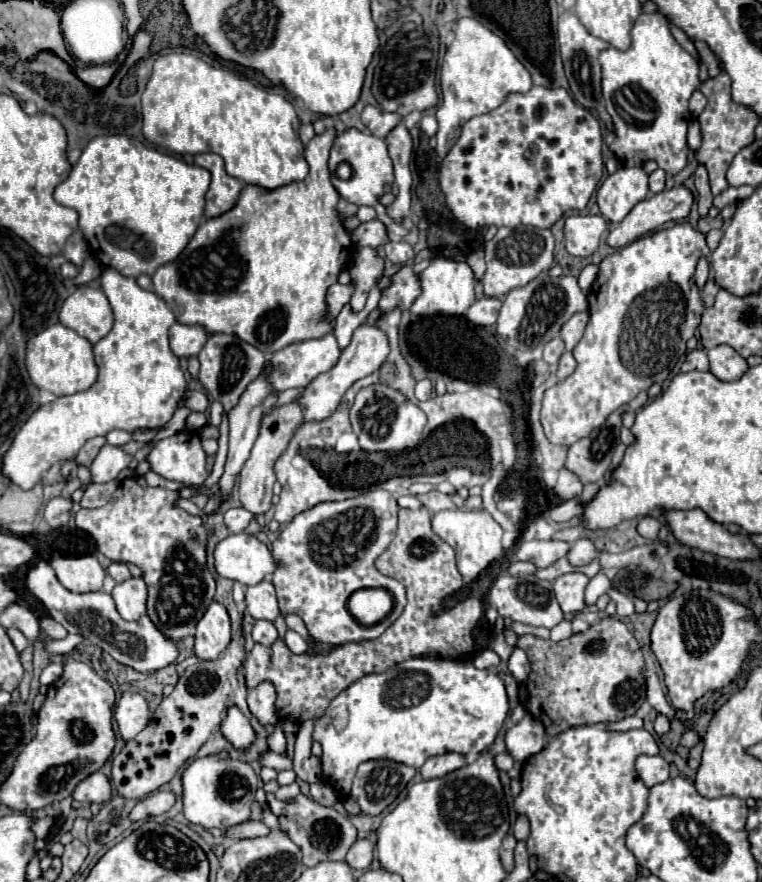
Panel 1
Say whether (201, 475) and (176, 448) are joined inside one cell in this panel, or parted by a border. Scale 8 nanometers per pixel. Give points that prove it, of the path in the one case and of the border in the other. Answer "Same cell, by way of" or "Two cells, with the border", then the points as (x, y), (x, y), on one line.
Same cell, by way of (196, 477)

